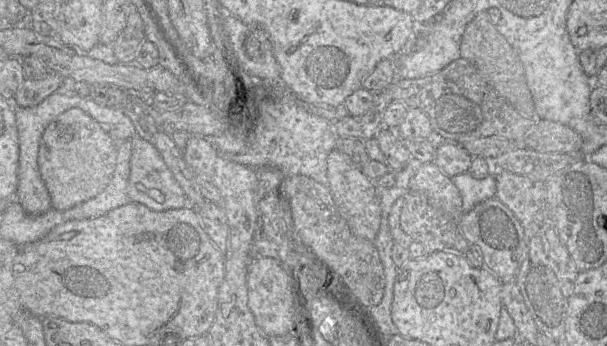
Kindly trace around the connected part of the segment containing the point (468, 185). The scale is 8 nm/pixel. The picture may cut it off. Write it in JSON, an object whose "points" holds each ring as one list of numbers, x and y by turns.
{"points":[[466,172,450,178,461,194,464,213,485,200,495,198,497,191,495,175,489,175,484,179,475,179]]}

